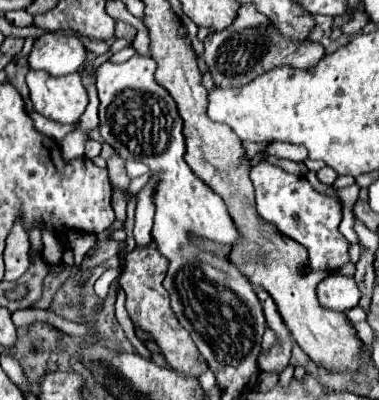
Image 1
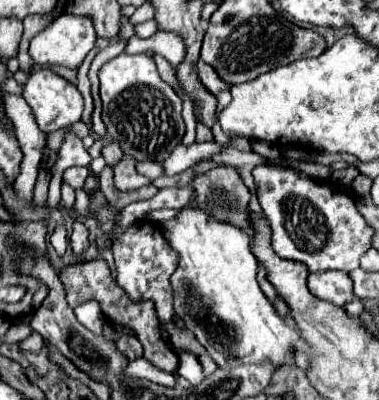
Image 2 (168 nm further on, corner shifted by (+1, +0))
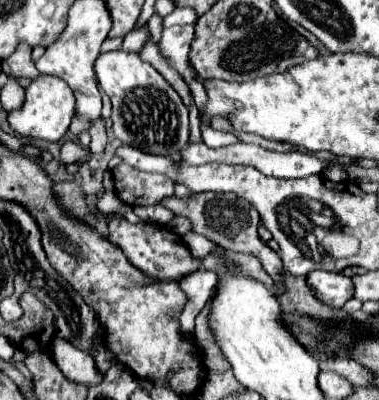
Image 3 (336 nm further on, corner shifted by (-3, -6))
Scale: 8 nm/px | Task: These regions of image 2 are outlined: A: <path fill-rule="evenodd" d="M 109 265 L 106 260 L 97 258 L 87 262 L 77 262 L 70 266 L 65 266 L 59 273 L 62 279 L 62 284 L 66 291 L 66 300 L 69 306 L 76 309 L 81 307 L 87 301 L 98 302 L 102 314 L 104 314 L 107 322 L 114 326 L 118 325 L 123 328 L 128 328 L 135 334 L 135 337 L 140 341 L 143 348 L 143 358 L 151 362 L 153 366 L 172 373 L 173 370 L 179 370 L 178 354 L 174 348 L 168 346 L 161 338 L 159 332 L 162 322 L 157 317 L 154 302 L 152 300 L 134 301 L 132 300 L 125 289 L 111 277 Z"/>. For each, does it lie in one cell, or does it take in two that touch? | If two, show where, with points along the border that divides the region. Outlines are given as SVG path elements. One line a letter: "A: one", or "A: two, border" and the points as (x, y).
A: one

